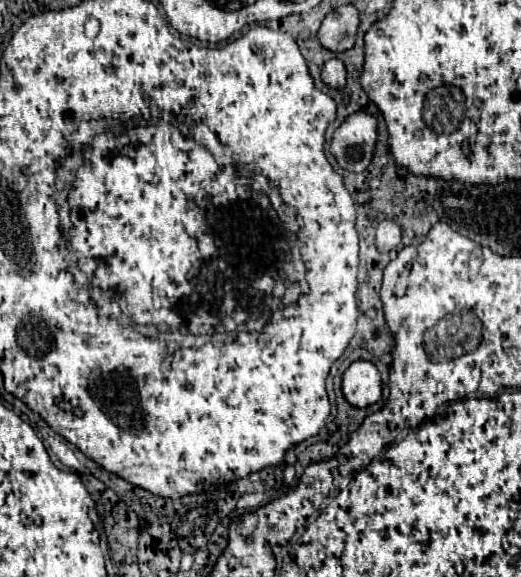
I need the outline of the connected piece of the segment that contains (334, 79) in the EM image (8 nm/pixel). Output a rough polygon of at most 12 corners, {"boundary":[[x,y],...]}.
{"boundary":[[331,59],[321,71],[325,85],[345,87],[347,71],[343,61]]}

